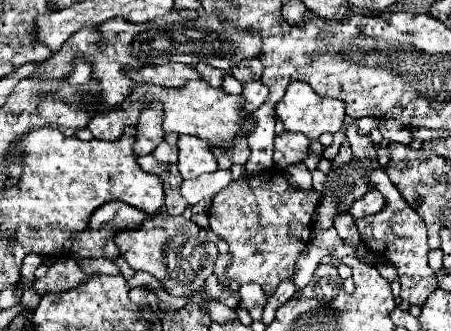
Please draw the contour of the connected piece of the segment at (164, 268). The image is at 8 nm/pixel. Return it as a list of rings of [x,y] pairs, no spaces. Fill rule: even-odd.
[[[167,211],[147,217],[147,221],[135,231],[119,231],[115,235],[115,245],[131,269],[151,273],[175,297],[187,297],[205,287],[207,277],[215,271],[215,259],[219,255],[217,245],[207,237],[205,229],[197,227],[183,215],[173,217]]]

